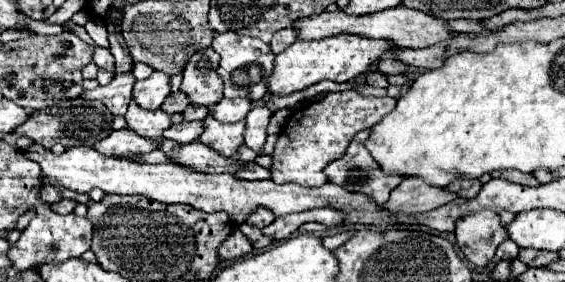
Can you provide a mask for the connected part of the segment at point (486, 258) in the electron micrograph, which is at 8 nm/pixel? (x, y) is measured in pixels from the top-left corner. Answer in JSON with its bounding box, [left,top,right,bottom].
[455,210,509,266]

